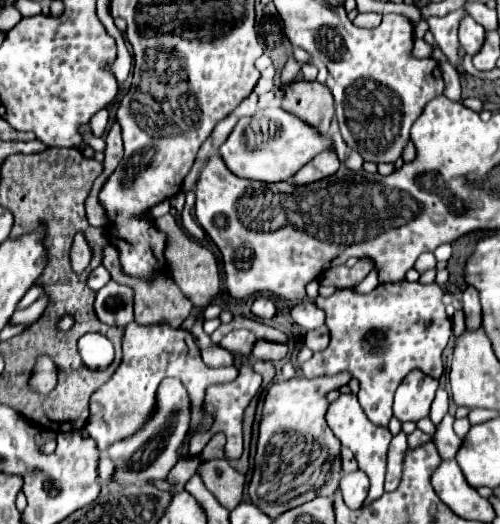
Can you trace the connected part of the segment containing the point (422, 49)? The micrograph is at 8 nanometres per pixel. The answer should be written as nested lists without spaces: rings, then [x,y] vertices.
[[[416,38],[416,42],[414,42],[414,56],[416,58],[430,58],[432,56],[432,50],[434,50],[434,46],[432,44],[428,44],[428,42],[424,42],[422,38]]]

